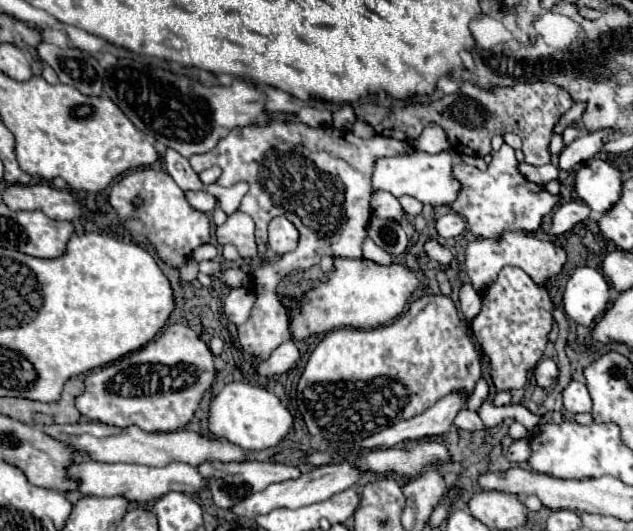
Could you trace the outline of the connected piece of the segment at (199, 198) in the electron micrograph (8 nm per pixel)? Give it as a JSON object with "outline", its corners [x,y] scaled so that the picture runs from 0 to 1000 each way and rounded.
{"outline":[[[294,362],[294,377],[303,392],[313,392],[316,399],[335,399],[344,388],[344,377],[325,362]]]}

